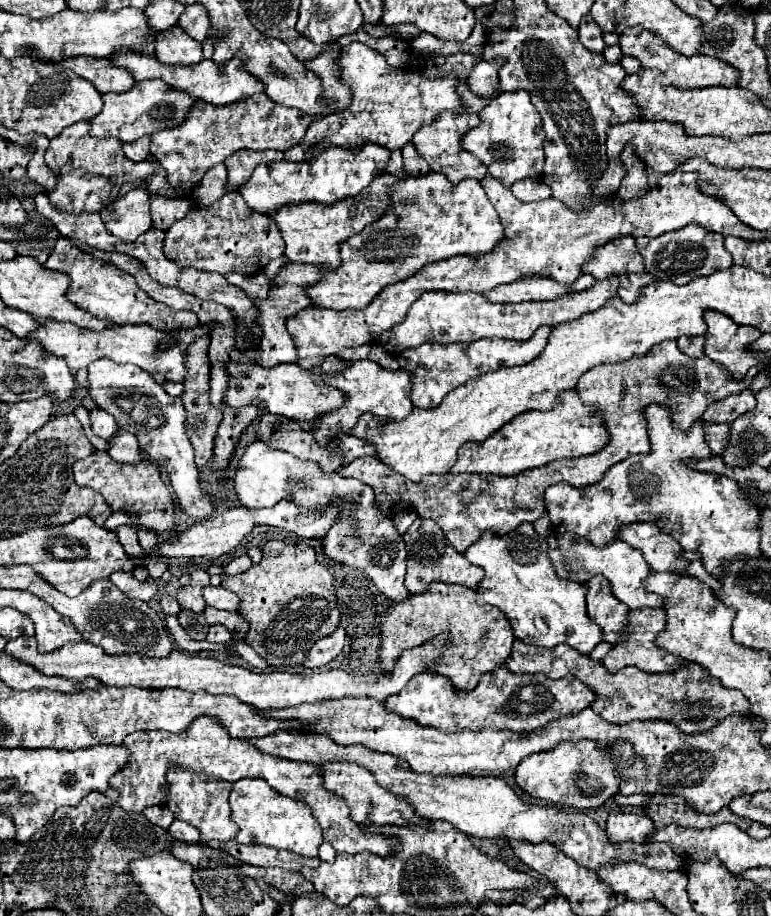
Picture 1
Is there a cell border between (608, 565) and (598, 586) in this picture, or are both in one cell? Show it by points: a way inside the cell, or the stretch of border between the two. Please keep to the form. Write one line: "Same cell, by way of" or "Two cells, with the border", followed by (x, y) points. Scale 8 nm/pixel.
Two cells, with the border (585, 583), (598, 574), (605, 576), (606, 580), (612, 585), (613, 595), (629, 609)

